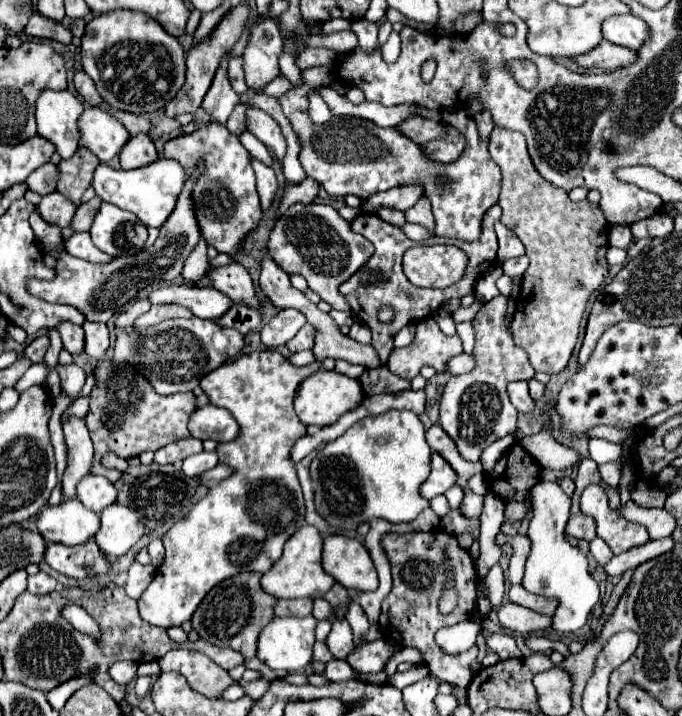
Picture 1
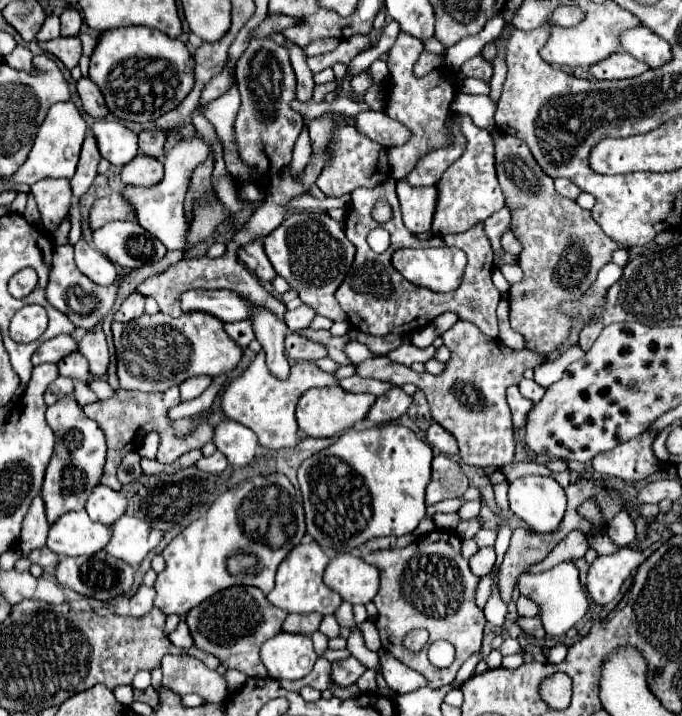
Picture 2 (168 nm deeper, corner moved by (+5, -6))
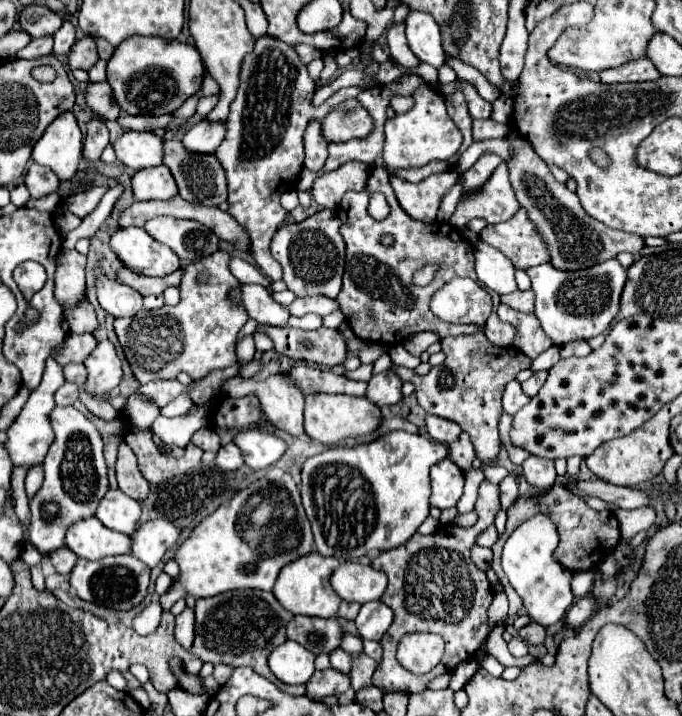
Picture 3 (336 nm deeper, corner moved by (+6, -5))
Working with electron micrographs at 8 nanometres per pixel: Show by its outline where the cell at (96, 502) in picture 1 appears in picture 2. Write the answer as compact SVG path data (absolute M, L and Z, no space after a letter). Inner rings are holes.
M99 485L91 493L85 511L93 521L103 525L113 525L127 513L127 497L105 485Z

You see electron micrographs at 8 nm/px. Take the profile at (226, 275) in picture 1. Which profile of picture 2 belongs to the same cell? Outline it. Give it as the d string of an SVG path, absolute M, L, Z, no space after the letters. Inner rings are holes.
M261 305L255 307L251 321L253 321L255 337L263 345L263 351L267 353L269 371L279 379L287 379L289 369L291 369L285 357L285 345L283 345L283 339L289 331L287 325L279 323L279 319L275 319L275 315Z

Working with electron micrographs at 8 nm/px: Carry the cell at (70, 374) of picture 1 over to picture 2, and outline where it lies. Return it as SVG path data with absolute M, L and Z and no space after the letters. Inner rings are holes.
M61 399L51 405L47 409L47 423L55 433L55 451L45 471L41 497L45 503L47 523L51 525L55 523L55 519L59 519L59 515L85 507L87 495L91 495L91 491L101 481L107 445L101 427L93 419L87 419L83 415L75 399Z

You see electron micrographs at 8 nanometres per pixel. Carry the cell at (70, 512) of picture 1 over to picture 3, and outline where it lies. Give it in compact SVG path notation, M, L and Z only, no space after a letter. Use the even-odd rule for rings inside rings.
M84 518L66 530L64 546L76 556L86 560L98 560L104 556L118 556L130 552L130 538L122 532L108 530L98 518Z

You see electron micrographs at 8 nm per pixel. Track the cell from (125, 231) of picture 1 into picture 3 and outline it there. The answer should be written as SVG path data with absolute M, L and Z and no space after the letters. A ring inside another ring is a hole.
M138 226L120 228L116 234L112 234L110 250L126 268L138 274L166 276L180 268L180 258Z

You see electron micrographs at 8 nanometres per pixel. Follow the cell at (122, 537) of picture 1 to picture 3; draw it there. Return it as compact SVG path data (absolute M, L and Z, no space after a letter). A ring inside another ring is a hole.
M150 520L140 524L140 528L130 534L130 540L130 554L154 568L166 550L178 540L178 528L166 520Z

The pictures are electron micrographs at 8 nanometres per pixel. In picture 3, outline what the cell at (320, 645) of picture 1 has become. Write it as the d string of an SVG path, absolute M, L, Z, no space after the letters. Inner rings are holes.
M366 654L352 656L352 674L350 674L350 678L354 692L358 692L366 686L372 686L374 670L376 670L376 662L372 658L368 658Z

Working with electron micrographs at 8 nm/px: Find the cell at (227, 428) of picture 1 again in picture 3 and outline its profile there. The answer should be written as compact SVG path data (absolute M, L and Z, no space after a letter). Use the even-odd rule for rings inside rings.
M254 428L238 430L232 442L240 448L244 464L254 470L274 464L286 450L286 444L280 438L272 434L264 434Z

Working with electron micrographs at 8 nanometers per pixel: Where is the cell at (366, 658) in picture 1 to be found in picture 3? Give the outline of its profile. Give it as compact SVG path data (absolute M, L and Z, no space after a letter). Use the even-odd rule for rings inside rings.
M326 668L326 670L316 670L314 676L310 678L310 682L306 684L306 694L312 700L322 700L324 696L330 694L340 694L346 692L350 688L350 676L334 670L334 668Z

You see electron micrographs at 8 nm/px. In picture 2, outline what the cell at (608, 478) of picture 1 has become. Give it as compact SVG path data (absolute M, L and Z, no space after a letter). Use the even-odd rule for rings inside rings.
M649 429L643 435L631 439L629 443L597 455L591 465L599 475L605 477L615 477L627 483L643 481L661 469L661 461L653 455L651 449L655 437L657 431Z

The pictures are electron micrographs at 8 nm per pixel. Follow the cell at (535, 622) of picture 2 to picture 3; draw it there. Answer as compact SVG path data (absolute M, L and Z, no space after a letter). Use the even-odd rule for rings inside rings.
M530 622L528 626L524 626L520 632L520 638L524 638L528 644L542 644L546 638L546 630L542 626L538 626L536 622Z

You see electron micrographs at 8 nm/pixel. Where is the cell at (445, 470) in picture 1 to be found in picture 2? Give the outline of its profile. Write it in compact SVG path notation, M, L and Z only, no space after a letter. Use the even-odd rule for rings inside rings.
M437 455L433 459L433 475L427 485L427 505L435 505L445 499L463 497L465 489L469 487L467 475L459 467L457 461L453 461L447 455Z

